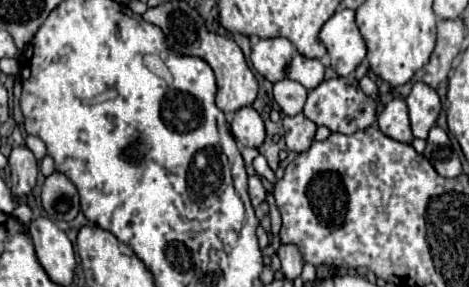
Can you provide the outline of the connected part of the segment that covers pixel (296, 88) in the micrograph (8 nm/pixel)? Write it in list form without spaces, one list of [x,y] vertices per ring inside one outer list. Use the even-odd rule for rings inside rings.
[[[285,77],[285,79],[275,83],[273,95],[275,95],[275,101],[281,107],[281,111],[285,115],[293,117],[293,115],[297,115],[303,109],[303,103],[305,103],[305,97],[307,97],[307,89],[303,85],[299,85],[297,81],[291,81],[291,79]]]

